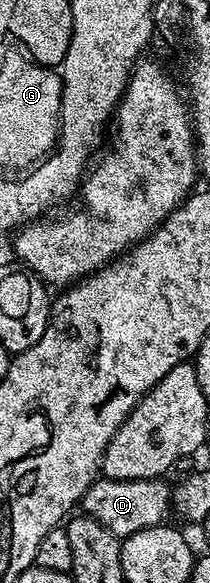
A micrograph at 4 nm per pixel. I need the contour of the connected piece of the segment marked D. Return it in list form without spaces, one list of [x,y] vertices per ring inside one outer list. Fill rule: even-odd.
[[[96,478],[89,485],[89,489],[83,494],[81,500],[82,514],[87,515],[93,521],[105,525],[109,533],[116,535],[121,541],[127,536],[138,533],[151,526],[162,524],[172,510],[171,492],[172,484],[157,479],[104,479]]]

